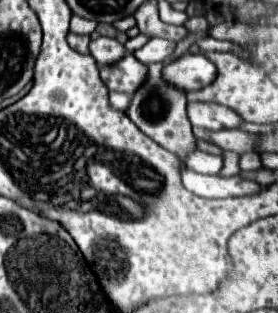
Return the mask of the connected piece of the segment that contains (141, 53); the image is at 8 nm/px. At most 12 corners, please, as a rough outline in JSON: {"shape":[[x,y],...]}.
{"shape":[[152,38],[134,56],[144,62],[164,62],[176,42]]}

